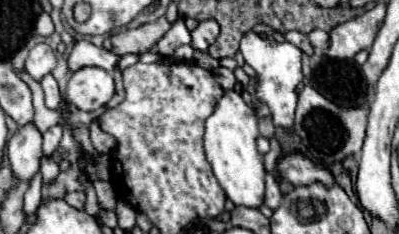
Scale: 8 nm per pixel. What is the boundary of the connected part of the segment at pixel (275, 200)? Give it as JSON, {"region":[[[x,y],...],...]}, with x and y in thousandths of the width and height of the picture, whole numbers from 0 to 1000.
{"region":[[[669,744],[664,752],[664,778],[669,778],[669,803],[664,803],[664,872],[679,889],[679,897],[689,897],[694,880],[699,880],[699,863],[704,863],[704,812],[699,812],[699,786],[689,778],[689,752],[684,744]]]}

